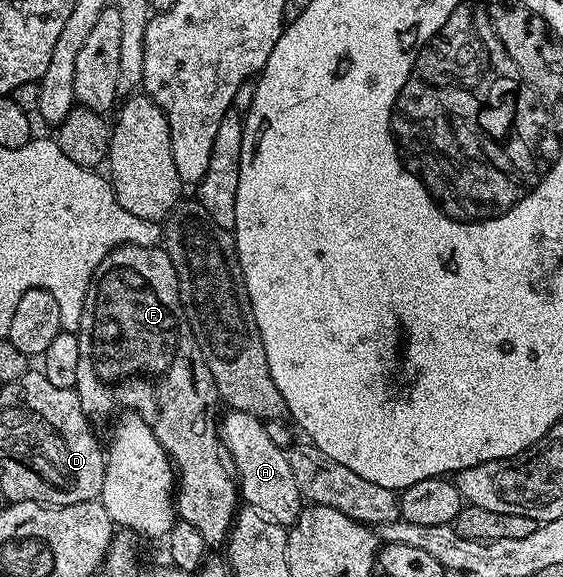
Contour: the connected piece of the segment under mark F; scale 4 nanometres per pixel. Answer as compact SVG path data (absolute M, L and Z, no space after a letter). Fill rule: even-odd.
M124 243L100 261L84 301L84 313L76 332L80 341L80 369L76 369L76 390L90 422L101 425L118 405L130 406L156 433L160 445L170 454L176 468L176 515L200 529L207 548L221 548L230 538L230 528L240 506L238 476L230 451L220 434L220 400L208 361L198 348L182 307L176 269L161 246L145 247Z

